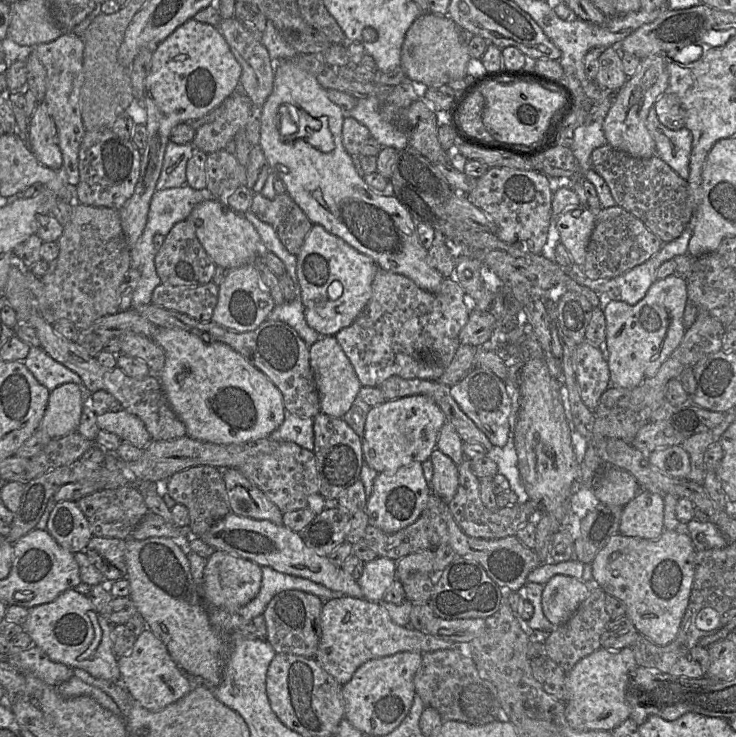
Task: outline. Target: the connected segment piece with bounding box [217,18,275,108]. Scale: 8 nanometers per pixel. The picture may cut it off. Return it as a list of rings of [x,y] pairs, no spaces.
[[[222,19],[217,26],[228,43],[231,52],[241,66],[238,91],[247,95],[254,108],[261,108],[273,90],[275,62],[269,57],[267,49],[237,19]]]

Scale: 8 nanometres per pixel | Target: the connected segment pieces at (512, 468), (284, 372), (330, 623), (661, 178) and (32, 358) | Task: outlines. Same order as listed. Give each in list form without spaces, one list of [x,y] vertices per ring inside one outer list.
[[[510,430],[507,444],[504,447],[492,446],[487,452],[487,457],[492,459],[497,465],[499,474],[505,476],[509,482],[510,490],[518,497],[518,503],[524,503],[529,500],[521,481],[517,465],[517,453],[514,447],[513,435]]]
[[[152,303],[137,306],[134,309],[157,328],[180,328],[197,335],[204,342],[222,342],[229,345],[236,352],[246,357],[280,390],[286,413],[309,418],[313,418],[320,413],[318,391],[310,366],[309,346],[286,323],[265,320],[252,331],[236,332],[211,321],[197,321],[180,312]]]
[[[342,596],[323,602],[320,616],[319,646],[314,659],[324,671],[335,678],[339,684],[344,685],[352,678],[355,671],[369,660],[394,655],[400,652],[427,653],[437,650],[455,649],[459,646],[467,645],[444,641],[411,627],[402,627],[395,624],[381,602],[372,602],[364,597],[353,598]]]
[[[612,149],[604,162],[591,169],[604,179],[616,205],[640,219],[664,244],[677,239],[689,226],[694,213],[687,205],[687,181],[659,157],[638,158]]]
[[[30,346],[23,363],[37,381],[49,391],[69,382],[83,385],[81,378],[75,372],[55,361],[40,346]]]

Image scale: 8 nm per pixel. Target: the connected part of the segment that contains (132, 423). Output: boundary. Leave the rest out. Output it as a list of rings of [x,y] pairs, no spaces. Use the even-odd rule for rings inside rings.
[[[124,409],[97,415],[96,422],[100,430],[114,433],[121,441],[127,441],[139,449],[145,448],[151,440],[144,423]]]

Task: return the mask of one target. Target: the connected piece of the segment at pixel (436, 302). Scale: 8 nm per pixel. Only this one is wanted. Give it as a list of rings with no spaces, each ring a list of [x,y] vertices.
[[[379,268],[367,305],[351,325],[334,336],[362,387],[379,387],[391,376],[438,381],[461,345],[459,333],[469,320],[470,310],[455,277],[444,278],[439,291],[431,293],[404,275]]]

